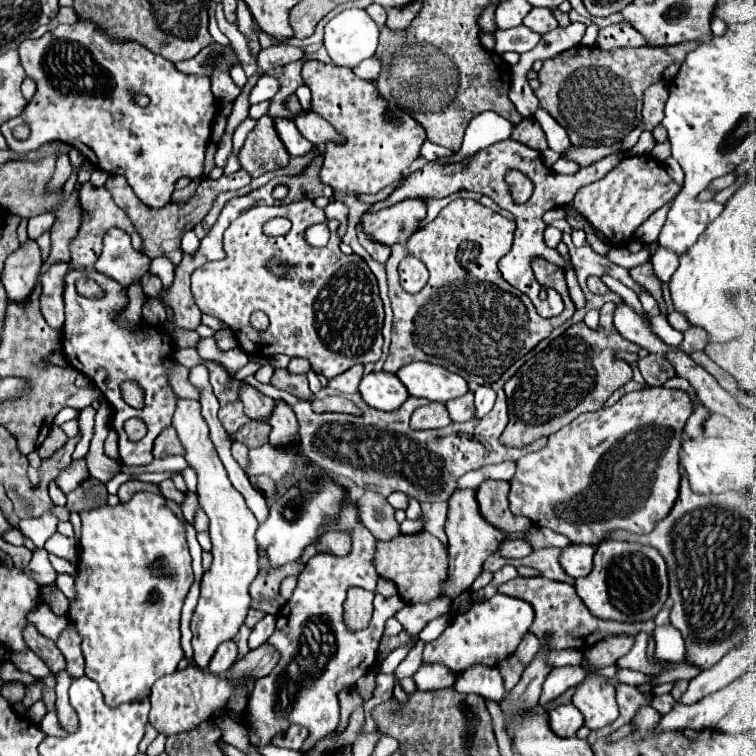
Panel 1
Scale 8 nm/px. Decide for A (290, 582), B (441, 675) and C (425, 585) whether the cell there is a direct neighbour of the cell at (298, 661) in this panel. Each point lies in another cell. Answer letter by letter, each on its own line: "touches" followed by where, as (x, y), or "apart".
A: touches (294, 589)
B: apart
C: touches (374, 559)

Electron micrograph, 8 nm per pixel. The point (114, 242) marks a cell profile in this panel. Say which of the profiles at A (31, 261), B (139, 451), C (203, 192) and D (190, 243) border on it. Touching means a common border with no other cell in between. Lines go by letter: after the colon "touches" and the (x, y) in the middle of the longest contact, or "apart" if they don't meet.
A: apart
B: touches (111, 277)
C: touches (147, 256)
D: apart

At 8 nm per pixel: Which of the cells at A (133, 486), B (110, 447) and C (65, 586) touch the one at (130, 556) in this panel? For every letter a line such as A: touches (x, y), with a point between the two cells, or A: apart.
A: touches (140, 491)
B: apart
C: touches (75, 589)

